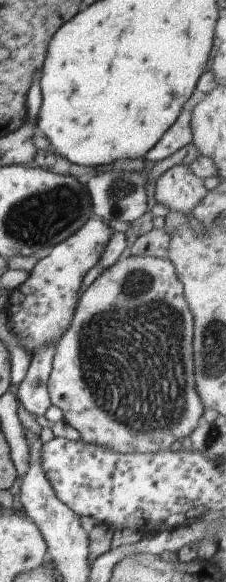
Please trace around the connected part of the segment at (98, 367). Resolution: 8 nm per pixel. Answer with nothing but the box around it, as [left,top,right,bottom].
[47,253,207,454]

